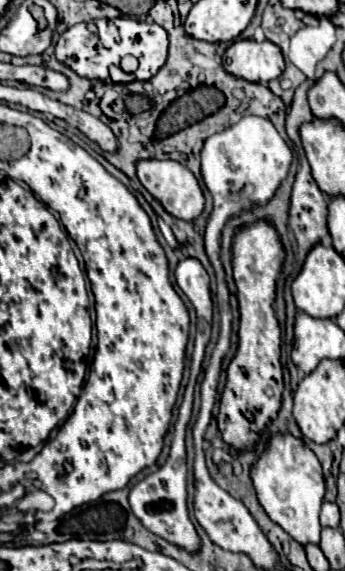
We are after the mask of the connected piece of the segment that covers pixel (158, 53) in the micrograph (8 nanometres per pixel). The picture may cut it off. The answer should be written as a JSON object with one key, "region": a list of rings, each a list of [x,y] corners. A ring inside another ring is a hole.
{"region":[[[116,17],[116,19],[98,19],[92,23],[78,23],[68,27],[58,43],[56,43],[56,59],[74,69],[78,75],[88,79],[110,81],[108,69],[110,65],[120,65],[120,59],[126,55],[134,55],[138,59],[136,79],[148,81],[156,71],[166,63],[168,53],[168,33],[164,27],[156,23],[136,21],[132,17]]]}

